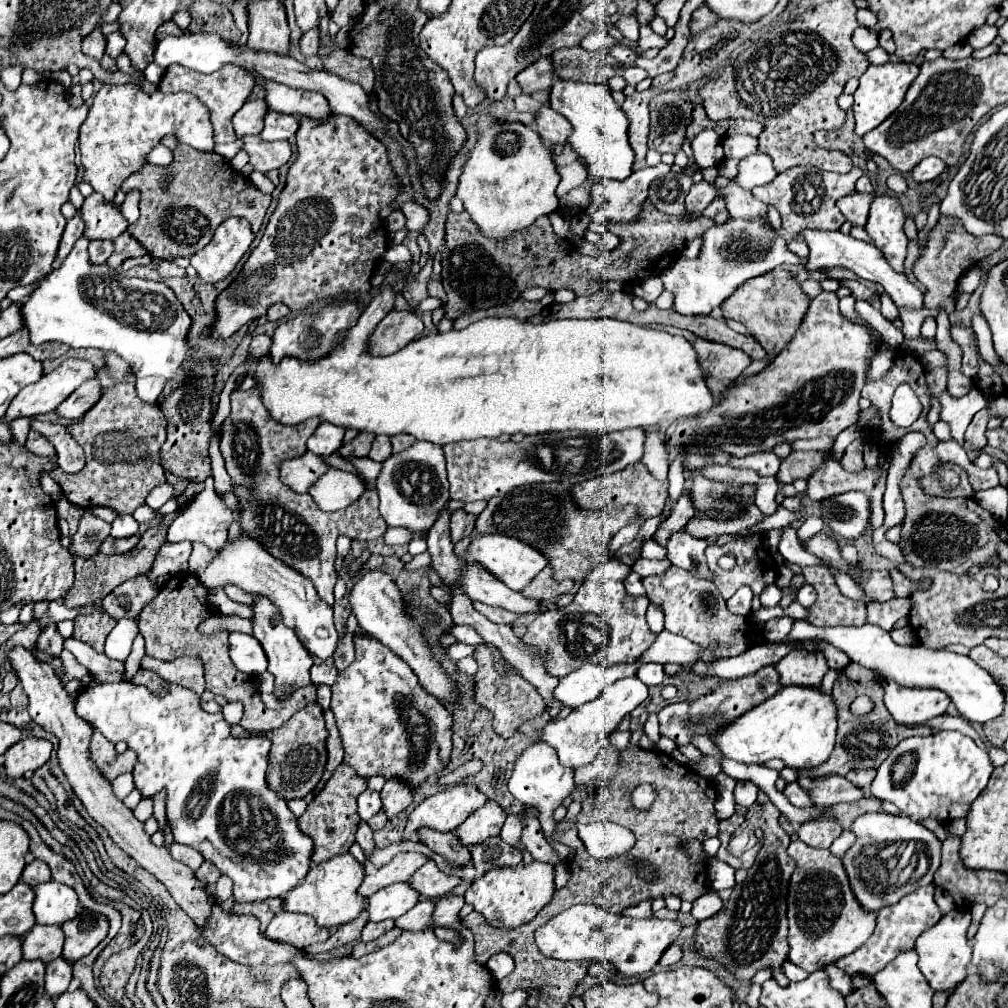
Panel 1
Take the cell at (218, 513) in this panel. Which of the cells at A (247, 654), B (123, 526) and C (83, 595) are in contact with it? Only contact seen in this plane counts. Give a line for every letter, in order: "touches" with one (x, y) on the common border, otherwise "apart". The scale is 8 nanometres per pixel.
A: apart
B: apart
C: touches (168, 526)

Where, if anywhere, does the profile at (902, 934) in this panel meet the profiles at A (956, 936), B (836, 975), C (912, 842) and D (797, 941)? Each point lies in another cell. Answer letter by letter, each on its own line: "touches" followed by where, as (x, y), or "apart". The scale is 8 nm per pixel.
A: touches (926, 929)
B: touches (842, 970)
C: touches (905, 895)
D: touches (862, 943)

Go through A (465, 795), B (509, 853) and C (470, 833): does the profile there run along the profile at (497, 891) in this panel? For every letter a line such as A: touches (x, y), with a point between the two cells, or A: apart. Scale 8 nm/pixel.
A: apart
B: touches (500, 867)
C: apart

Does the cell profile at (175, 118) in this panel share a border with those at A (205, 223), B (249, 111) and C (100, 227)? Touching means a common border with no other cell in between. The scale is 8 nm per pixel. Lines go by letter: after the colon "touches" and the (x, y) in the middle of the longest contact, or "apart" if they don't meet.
A: touches (194, 147)
B: apart
C: touches (102, 196)

